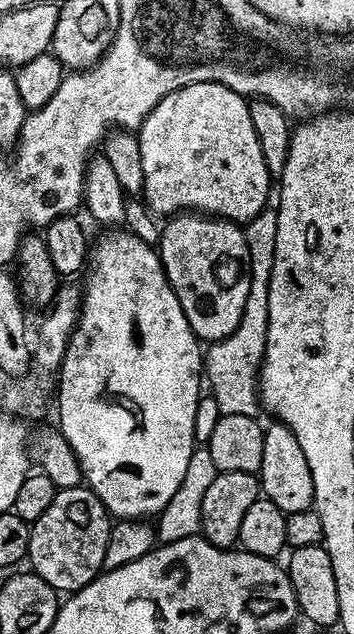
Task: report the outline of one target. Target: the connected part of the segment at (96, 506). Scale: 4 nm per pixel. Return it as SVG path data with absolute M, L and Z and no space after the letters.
M86 485L56 489L53 504L31 523L27 558L36 579L55 590L74 592L85 588L103 570L105 548L113 519L105 504Z

